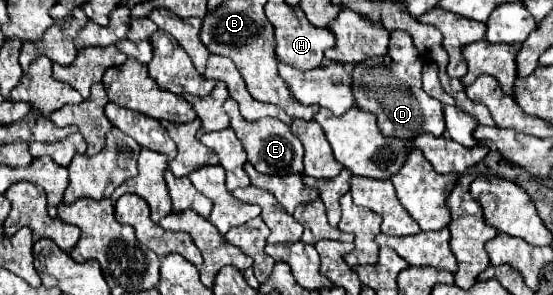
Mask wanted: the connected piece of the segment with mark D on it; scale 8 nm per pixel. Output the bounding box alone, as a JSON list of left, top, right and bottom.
[353,31,445,141]

